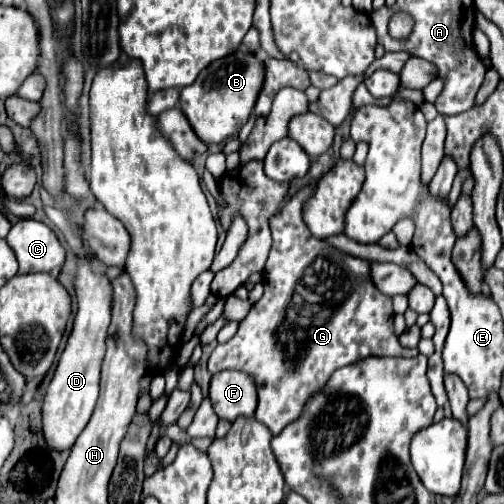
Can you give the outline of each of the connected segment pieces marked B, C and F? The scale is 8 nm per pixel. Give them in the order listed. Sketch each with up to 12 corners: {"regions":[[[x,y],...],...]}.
{"regions":[[[241,47],[181,91],[203,143],[247,123],[263,61]],[[19,219],[9,247],[19,273],[51,273],[65,261],[55,233]],[[241,371],[215,373],[209,401],[219,419],[253,417],[255,383]]]}

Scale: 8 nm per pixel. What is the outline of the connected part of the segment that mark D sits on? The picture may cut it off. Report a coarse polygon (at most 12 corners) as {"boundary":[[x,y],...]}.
{"boundary":[[79,261],[77,315],[41,409],[71,449],[99,393],[109,279]]}

